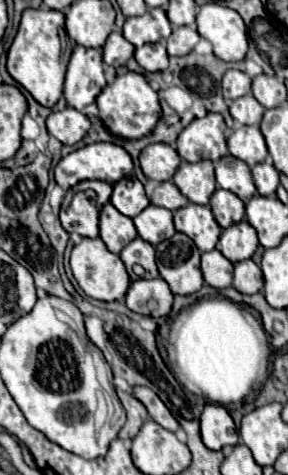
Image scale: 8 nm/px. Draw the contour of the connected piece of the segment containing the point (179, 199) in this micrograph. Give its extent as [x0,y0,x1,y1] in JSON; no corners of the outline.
[150,181,190,211]

